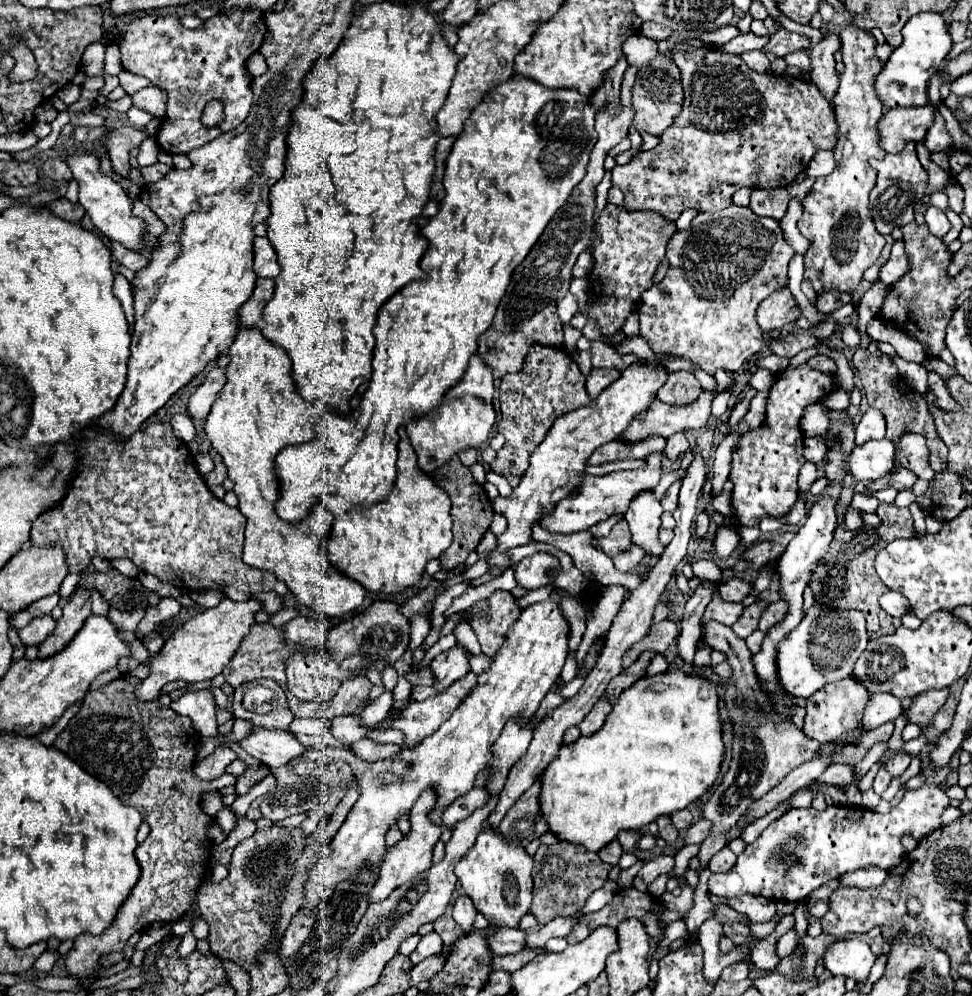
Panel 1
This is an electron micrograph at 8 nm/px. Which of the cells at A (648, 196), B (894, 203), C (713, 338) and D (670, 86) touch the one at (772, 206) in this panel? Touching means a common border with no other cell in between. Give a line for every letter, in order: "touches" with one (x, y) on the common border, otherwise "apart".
A: touches (769, 188)
B: apart
C: touches (763, 215)
D: apart

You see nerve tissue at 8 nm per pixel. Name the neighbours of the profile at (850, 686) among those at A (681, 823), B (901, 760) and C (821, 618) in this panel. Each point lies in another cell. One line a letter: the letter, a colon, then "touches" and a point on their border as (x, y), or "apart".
A: apart
B: apart
C: touches (826, 685)

